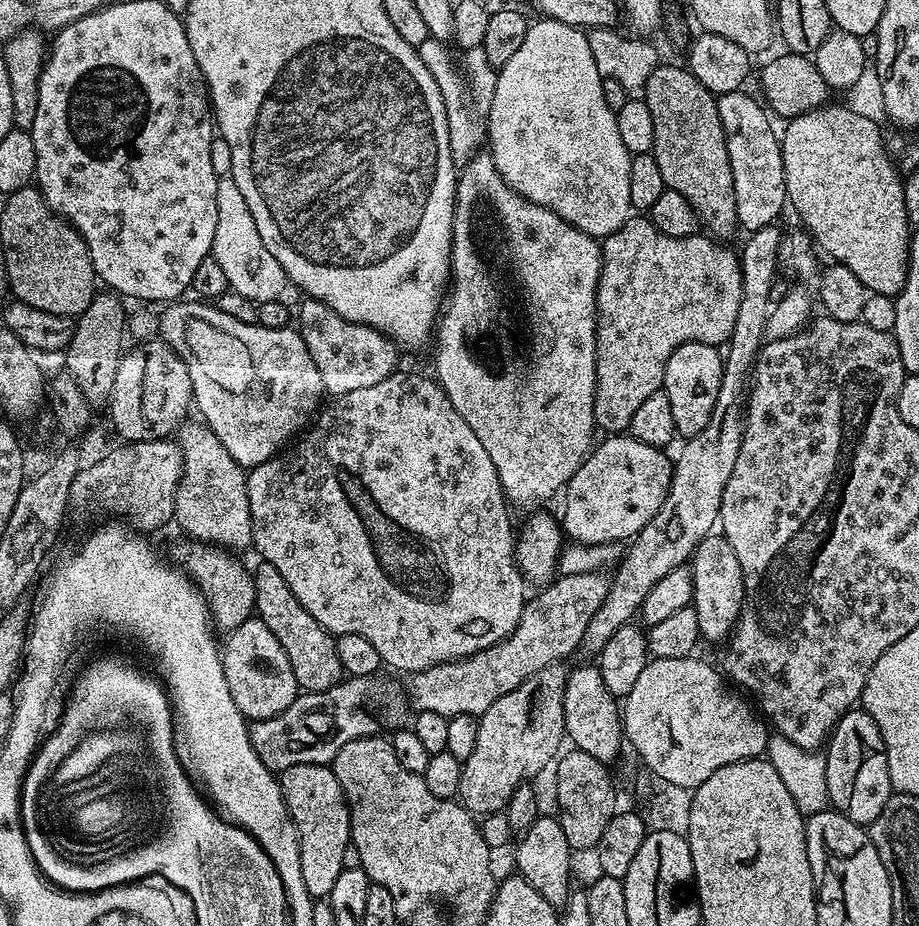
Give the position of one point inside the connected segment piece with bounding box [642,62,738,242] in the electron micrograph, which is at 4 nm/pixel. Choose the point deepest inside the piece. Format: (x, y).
(690, 146)

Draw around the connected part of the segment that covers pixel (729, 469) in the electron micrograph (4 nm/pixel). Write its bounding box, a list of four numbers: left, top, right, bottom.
[583,223,782,654]

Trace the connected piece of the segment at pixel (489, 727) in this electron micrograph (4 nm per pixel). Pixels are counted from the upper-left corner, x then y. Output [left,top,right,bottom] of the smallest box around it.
[458,663,569,817]

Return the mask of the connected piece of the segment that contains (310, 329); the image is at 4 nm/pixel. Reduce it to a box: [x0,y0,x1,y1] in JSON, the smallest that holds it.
[299,299,398,398]

